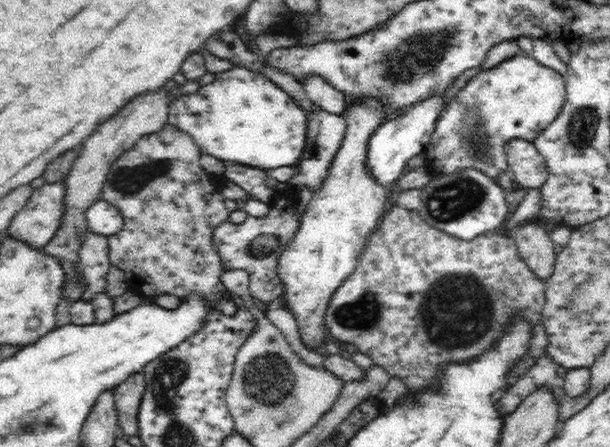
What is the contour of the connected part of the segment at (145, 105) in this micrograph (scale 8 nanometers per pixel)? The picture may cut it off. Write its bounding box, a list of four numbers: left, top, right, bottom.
[42,87,172,303]

